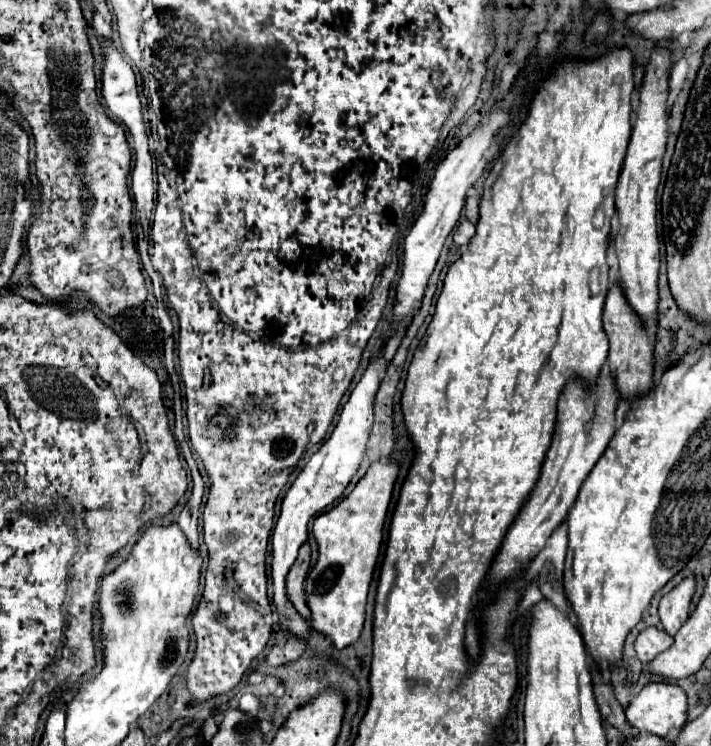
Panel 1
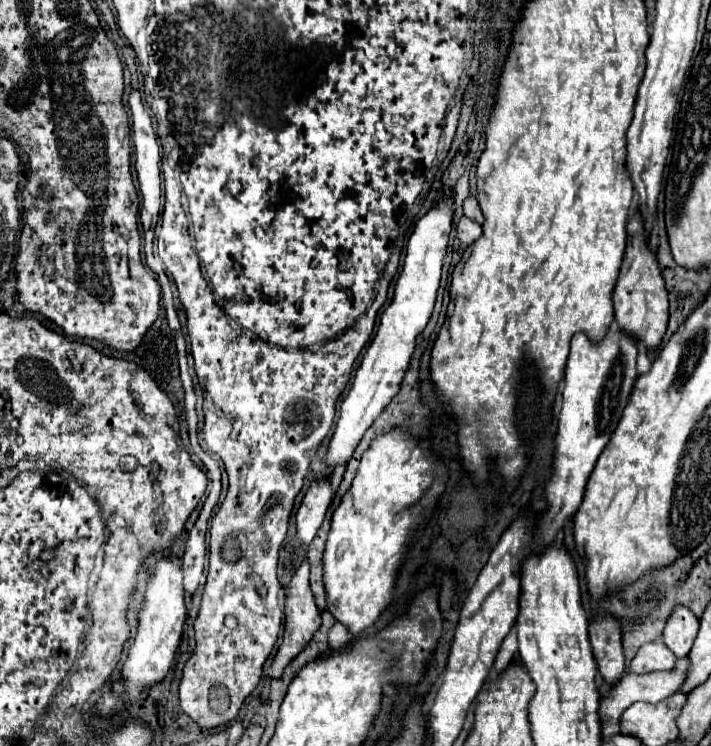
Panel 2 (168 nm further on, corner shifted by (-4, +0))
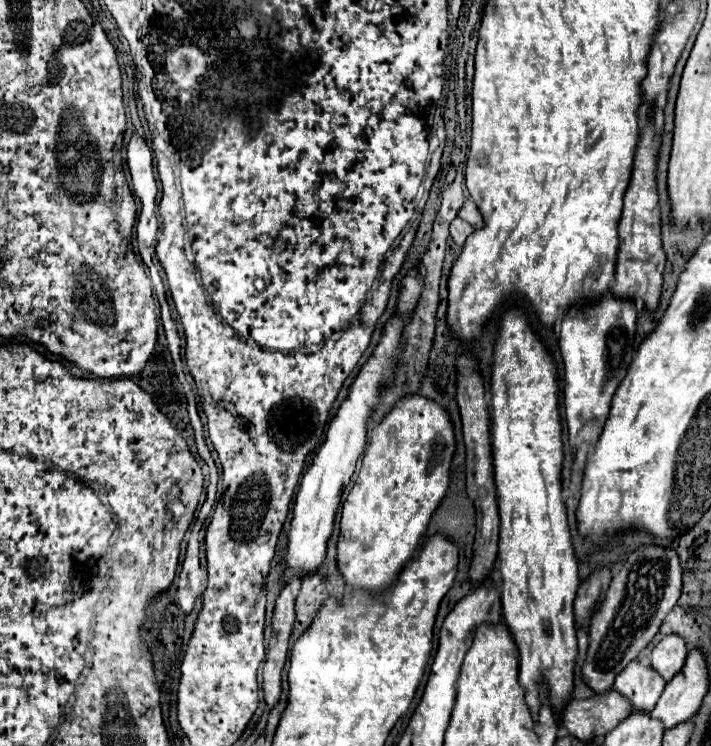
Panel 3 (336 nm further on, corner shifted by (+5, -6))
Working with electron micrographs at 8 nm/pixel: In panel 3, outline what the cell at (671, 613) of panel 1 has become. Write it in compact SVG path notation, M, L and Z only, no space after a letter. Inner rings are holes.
M665 636L651 654L651 666L657 674L663 676L665 682L669 682L677 672L681 672L687 658L687 646L683 638L679 636Z

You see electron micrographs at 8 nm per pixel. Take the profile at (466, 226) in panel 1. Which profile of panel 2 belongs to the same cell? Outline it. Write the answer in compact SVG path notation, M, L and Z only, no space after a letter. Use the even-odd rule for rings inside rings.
M462 216L462 218L458 220L458 224L456 224L456 238L458 238L464 246L470 246L478 236L480 236L480 234L478 234L478 224L472 222L470 218Z

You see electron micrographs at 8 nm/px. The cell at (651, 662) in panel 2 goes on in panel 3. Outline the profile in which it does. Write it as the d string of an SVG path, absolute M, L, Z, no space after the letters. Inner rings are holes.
M631 662L617 674L615 686L631 702L631 712L651 712L665 688L665 680L651 666Z

